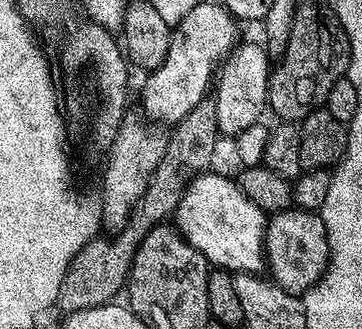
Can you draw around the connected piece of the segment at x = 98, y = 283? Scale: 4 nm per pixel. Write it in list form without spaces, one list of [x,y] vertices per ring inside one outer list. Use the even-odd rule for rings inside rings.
[[[208,98],[201,100],[200,104],[194,106],[194,110],[190,110],[190,114],[186,114],[186,118],[178,121],[169,132],[172,133],[167,133],[166,136],[168,141],[166,154],[162,158],[162,162],[158,162],[158,170],[154,170],[154,174],[148,183],[146,194],[142,194],[142,198],[137,200],[130,223],[121,233],[115,235],[113,238],[104,238],[108,240],[94,238],[81,250],[75,260],[72,261],[72,265],[68,267],[68,273],[60,287],[59,307],[62,306],[64,310],[73,311],[82,308],[93,308],[99,304],[115,301],[119,297],[116,295],[119,292],[121,295],[125,291],[128,282],[128,271],[132,269],[132,259],[144,235],[152,228],[155,228],[156,225],[165,223],[175,213],[178,202],[180,201],[180,195],[184,193],[185,188],[188,187],[188,183],[192,181],[193,177],[200,175],[201,172],[205,171],[211,165],[208,163],[211,162],[212,155],[216,152],[216,136],[219,137],[221,135],[218,118],[216,117],[215,103]]]

